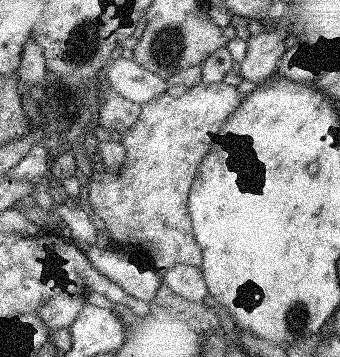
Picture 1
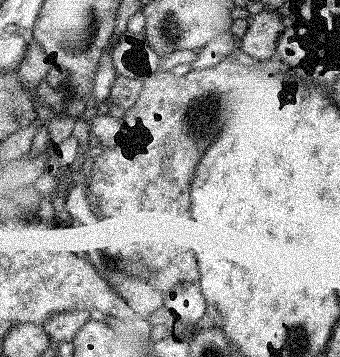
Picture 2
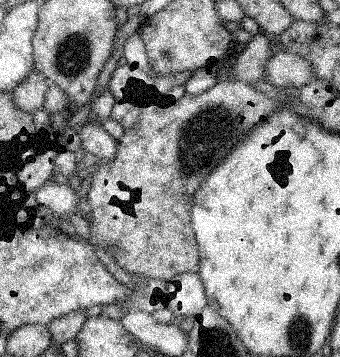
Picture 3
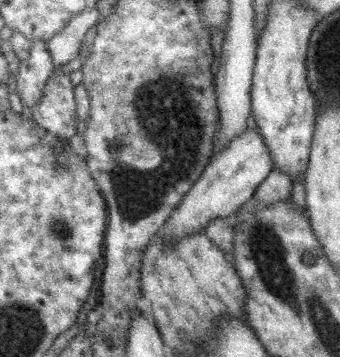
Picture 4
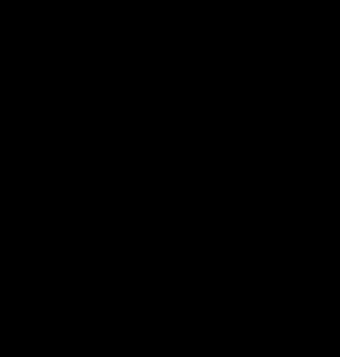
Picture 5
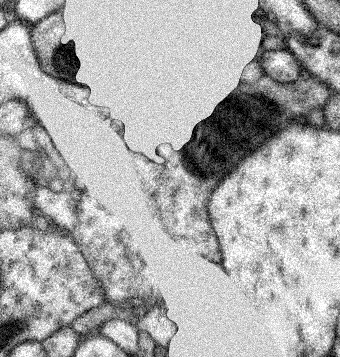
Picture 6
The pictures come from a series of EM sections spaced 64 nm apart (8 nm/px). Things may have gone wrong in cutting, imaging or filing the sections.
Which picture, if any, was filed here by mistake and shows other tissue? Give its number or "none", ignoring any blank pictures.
4

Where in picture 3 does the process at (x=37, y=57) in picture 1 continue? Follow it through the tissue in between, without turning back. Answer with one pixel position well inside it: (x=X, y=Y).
(x=31, y=96)

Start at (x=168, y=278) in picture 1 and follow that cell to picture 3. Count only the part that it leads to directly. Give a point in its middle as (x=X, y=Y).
(x=188, y=292)

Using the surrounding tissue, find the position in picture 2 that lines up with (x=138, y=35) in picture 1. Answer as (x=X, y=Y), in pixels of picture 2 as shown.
(x=141, y=13)

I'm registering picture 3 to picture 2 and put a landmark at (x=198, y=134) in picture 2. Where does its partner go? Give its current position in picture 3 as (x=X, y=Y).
(x=195, y=158)

